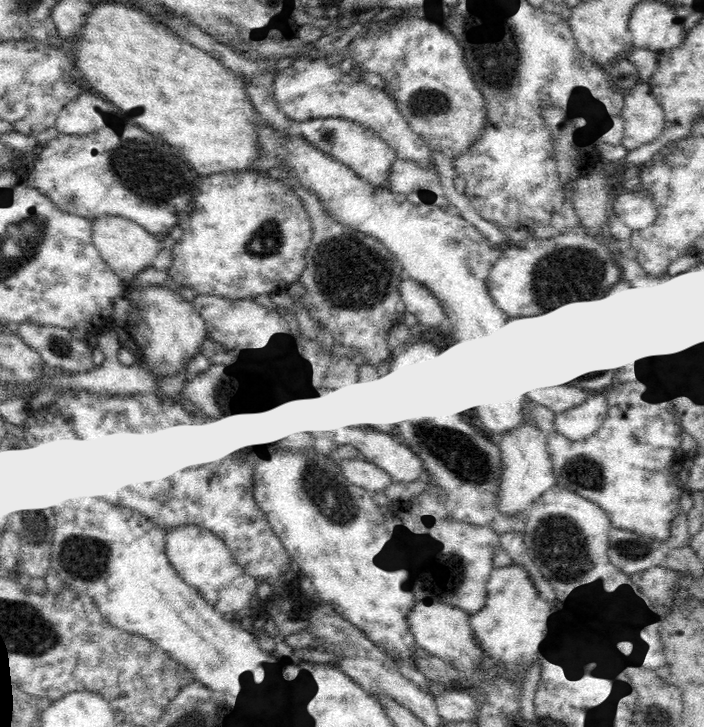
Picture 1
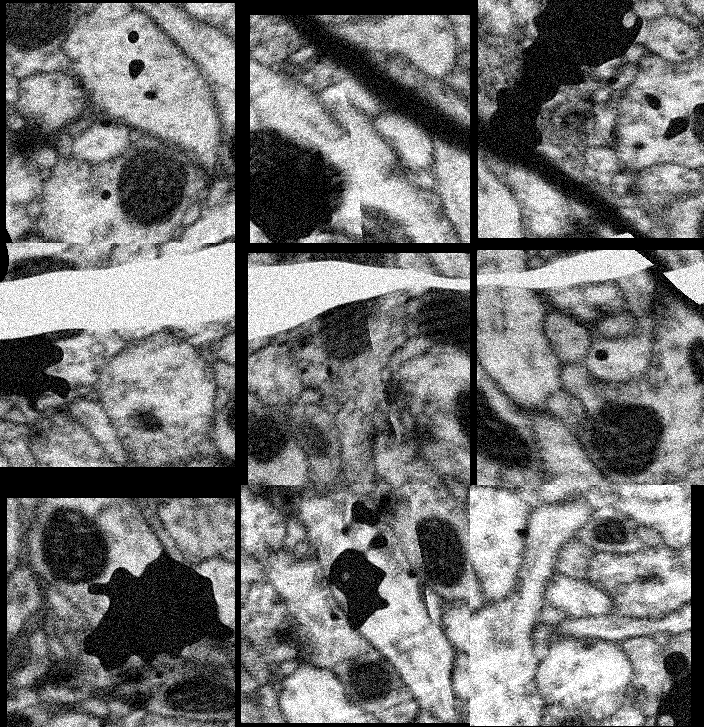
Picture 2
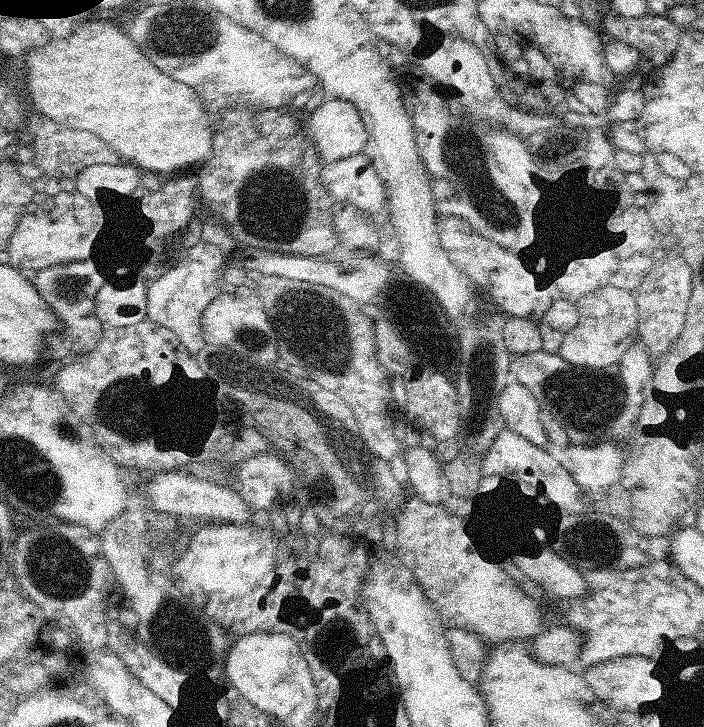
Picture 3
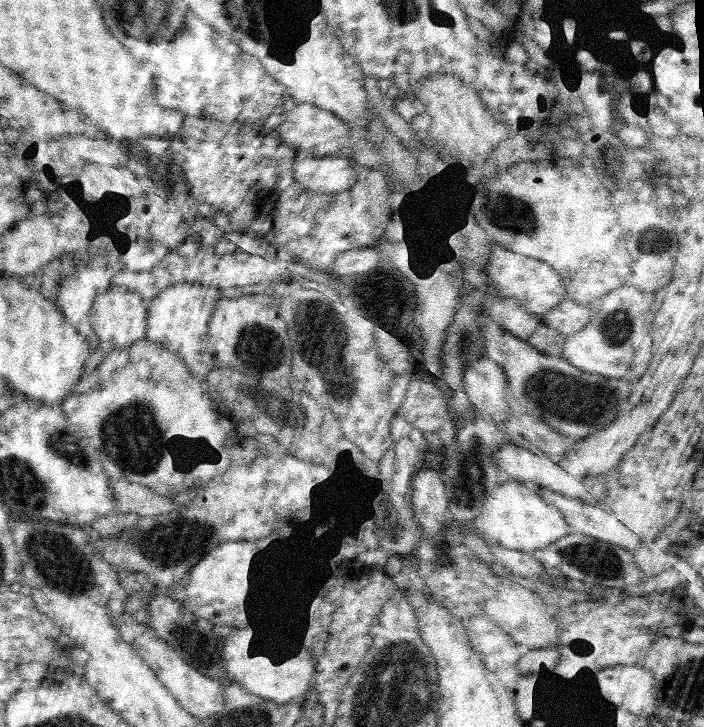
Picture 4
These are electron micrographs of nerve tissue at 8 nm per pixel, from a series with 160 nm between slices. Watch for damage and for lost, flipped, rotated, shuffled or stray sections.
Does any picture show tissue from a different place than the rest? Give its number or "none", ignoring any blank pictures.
none

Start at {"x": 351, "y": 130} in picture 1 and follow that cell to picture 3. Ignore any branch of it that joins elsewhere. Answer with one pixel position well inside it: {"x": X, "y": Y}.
{"x": 340, "y": 133}

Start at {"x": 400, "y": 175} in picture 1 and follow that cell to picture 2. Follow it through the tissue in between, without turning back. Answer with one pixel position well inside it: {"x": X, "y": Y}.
{"x": 409, "y": 136}

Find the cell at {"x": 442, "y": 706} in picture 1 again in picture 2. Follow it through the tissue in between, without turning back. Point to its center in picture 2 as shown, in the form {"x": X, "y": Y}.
{"x": 468, "y": 681}

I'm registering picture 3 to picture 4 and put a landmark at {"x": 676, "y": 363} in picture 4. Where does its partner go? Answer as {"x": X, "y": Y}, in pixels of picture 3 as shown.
{"x": 667, "y": 353}

